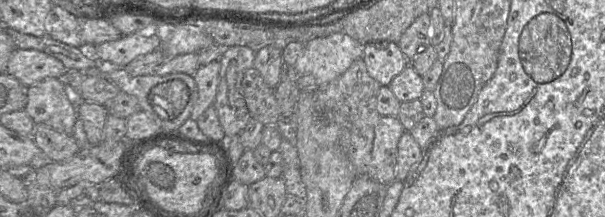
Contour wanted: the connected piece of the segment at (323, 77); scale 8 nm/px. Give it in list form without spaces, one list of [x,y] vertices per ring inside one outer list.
[[[344,33],[311,39],[294,68],[299,75],[312,75],[318,87],[325,86],[342,75],[355,60],[363,59],[364,46]]]

